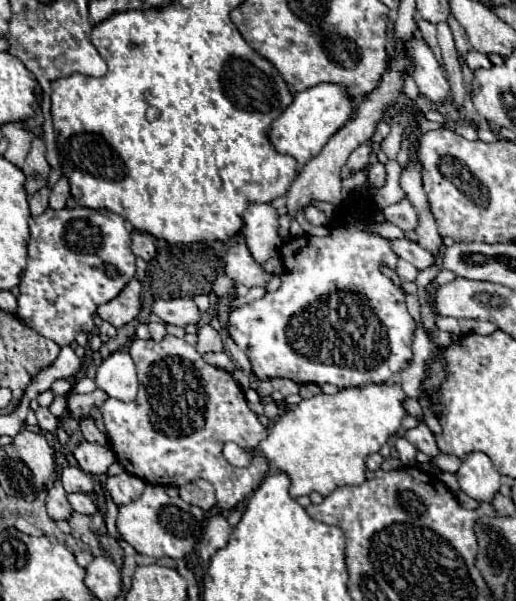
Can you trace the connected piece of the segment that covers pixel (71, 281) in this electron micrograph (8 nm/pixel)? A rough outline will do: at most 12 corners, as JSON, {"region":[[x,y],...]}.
{"region":[[47,208],[17,318],[59,346],[135,276],[127,222]]}

